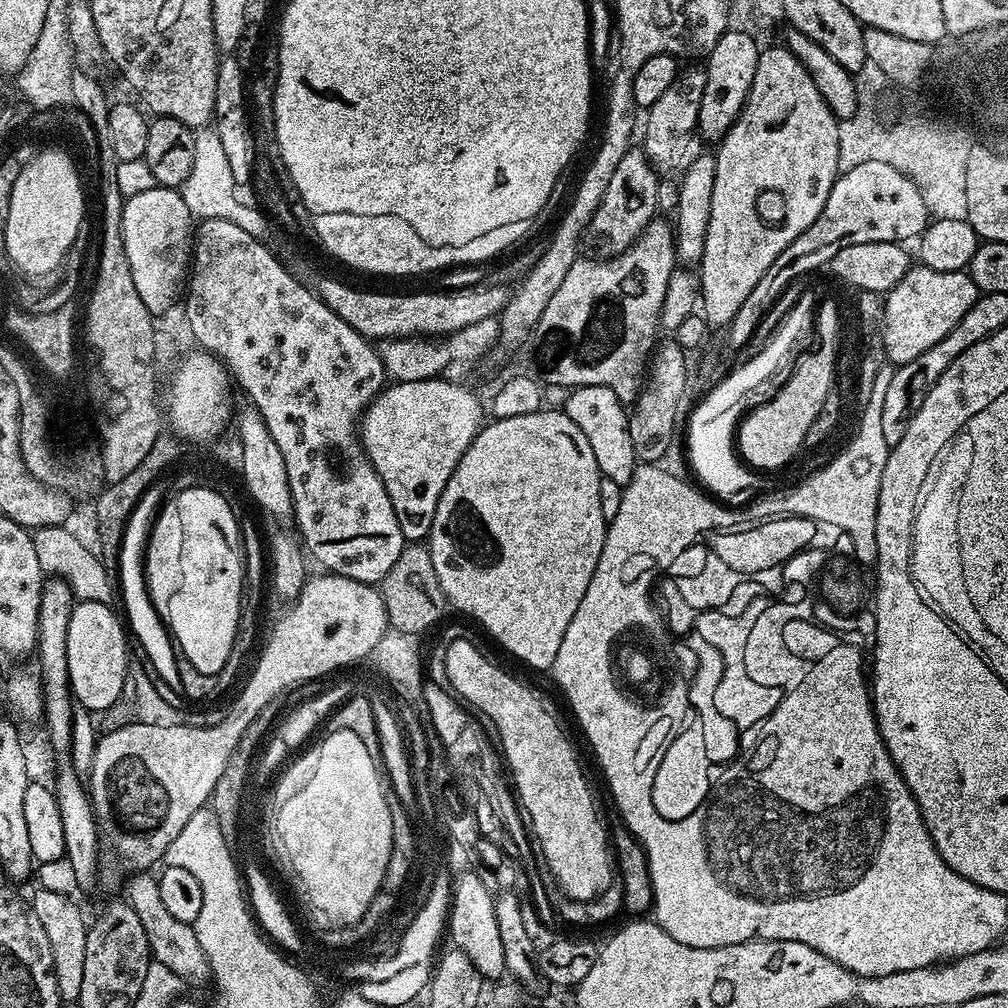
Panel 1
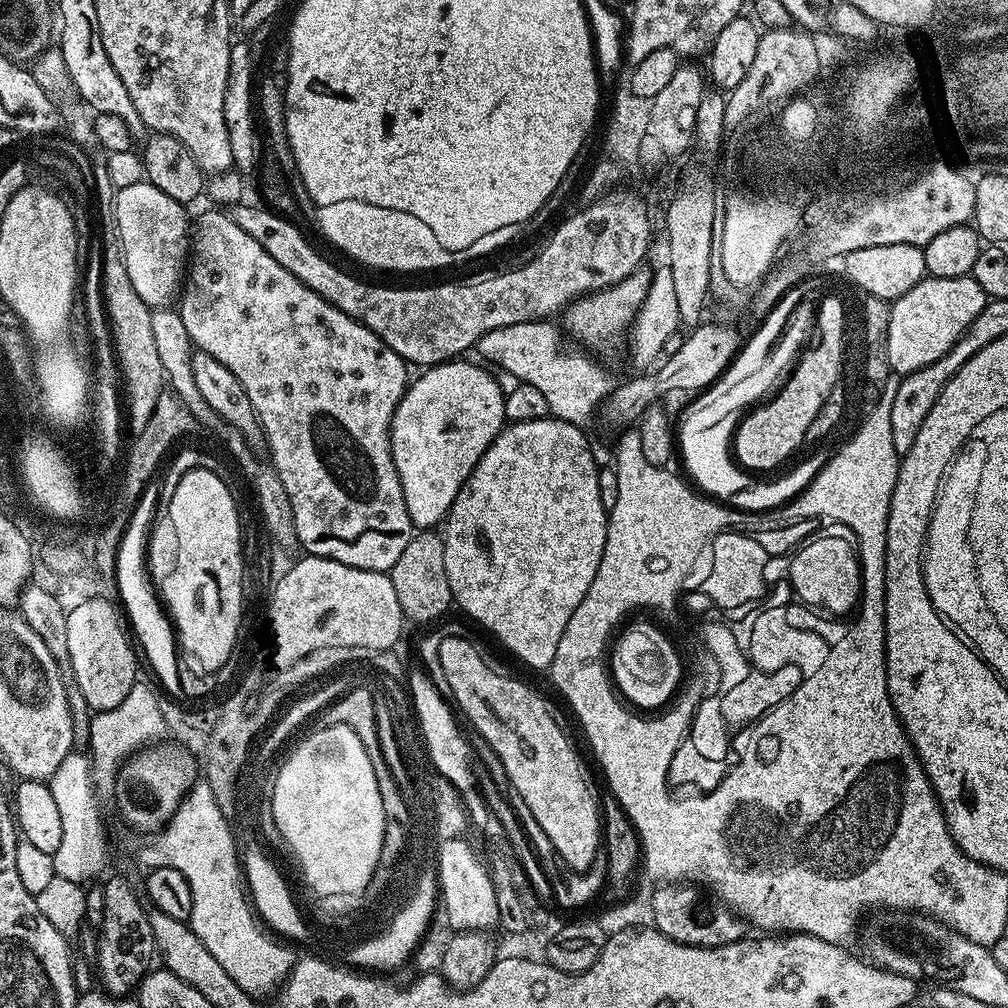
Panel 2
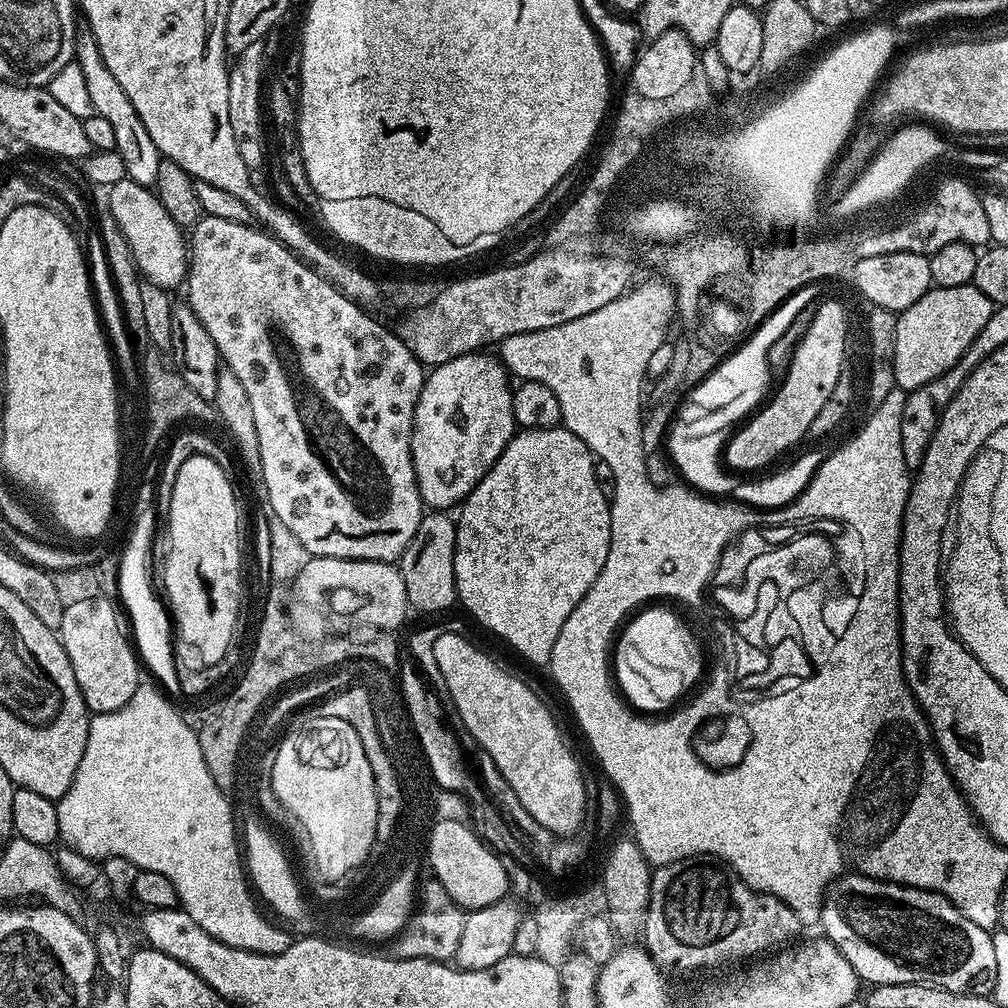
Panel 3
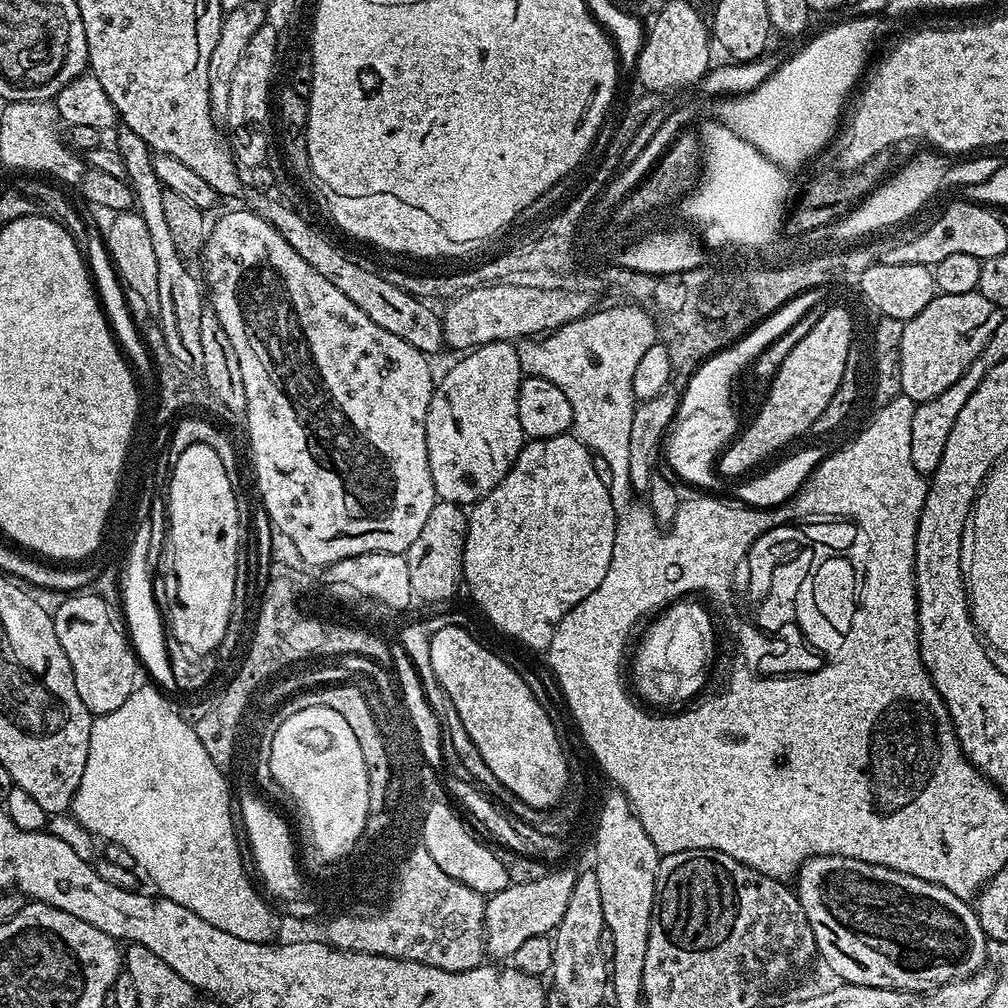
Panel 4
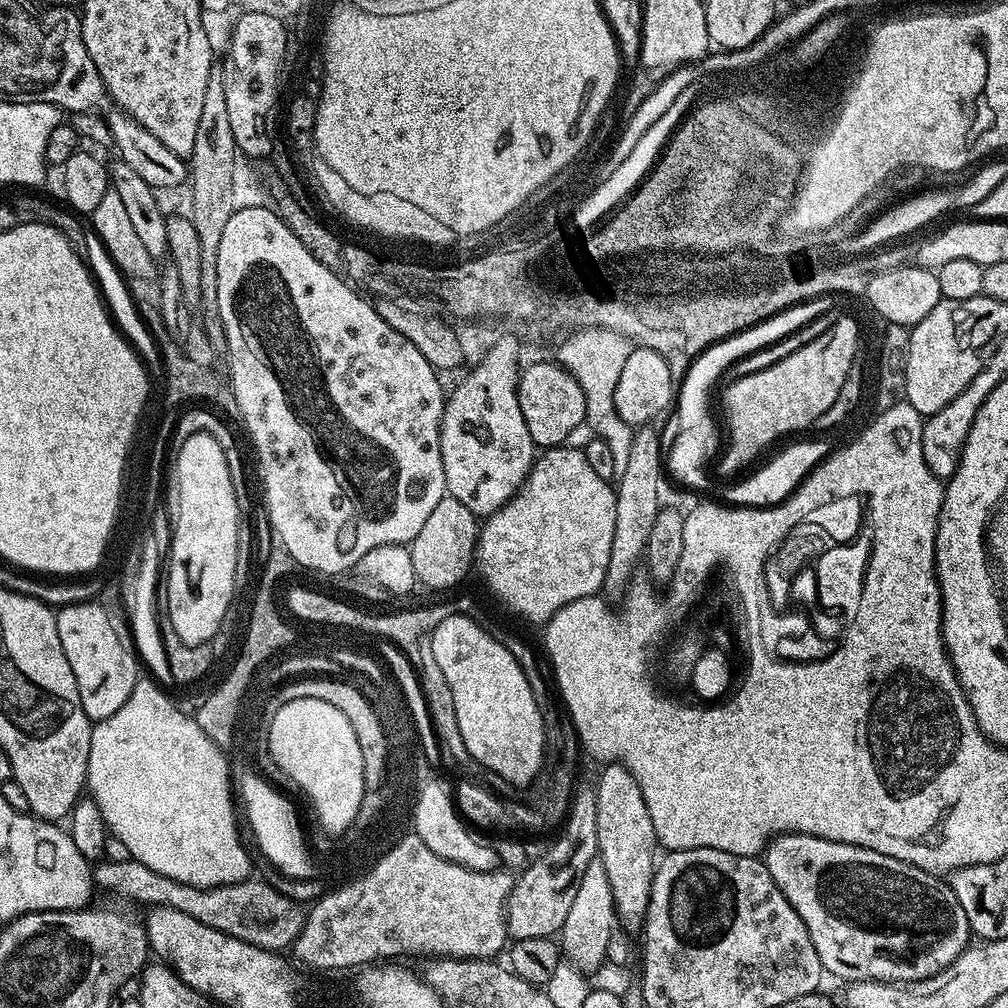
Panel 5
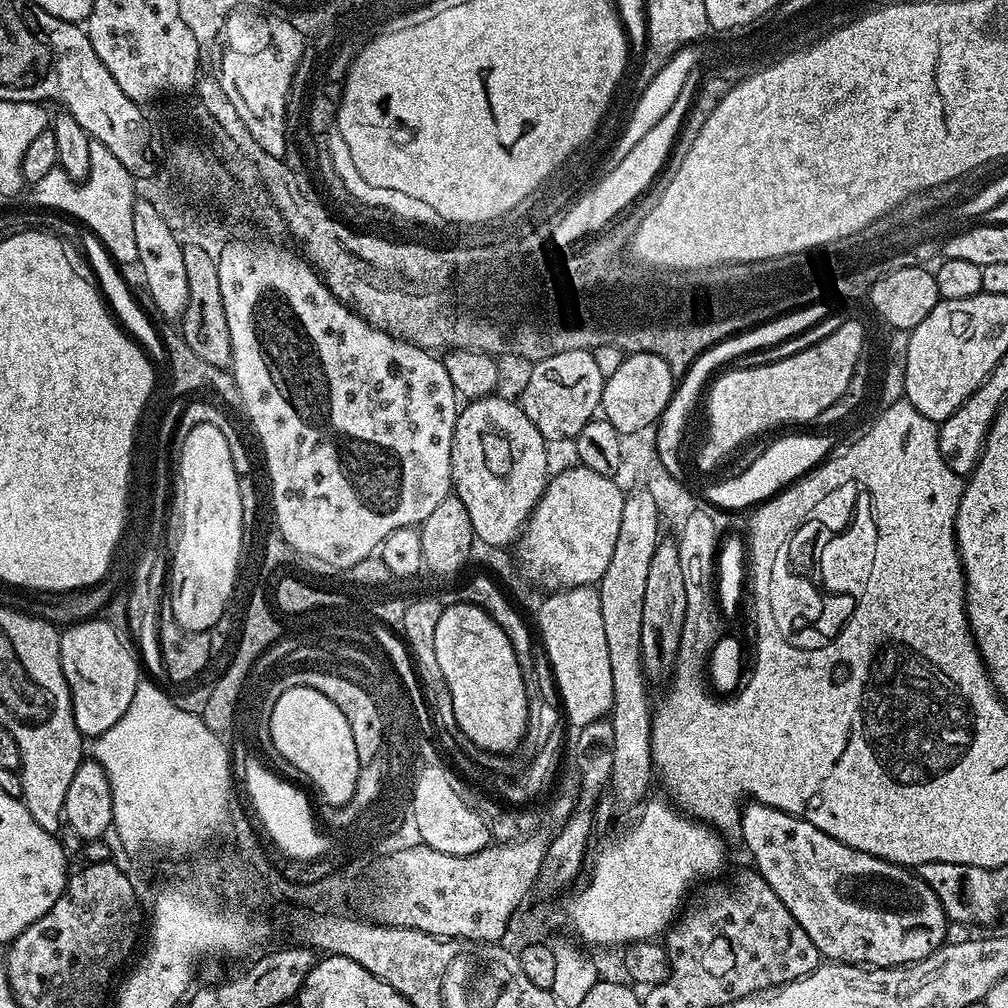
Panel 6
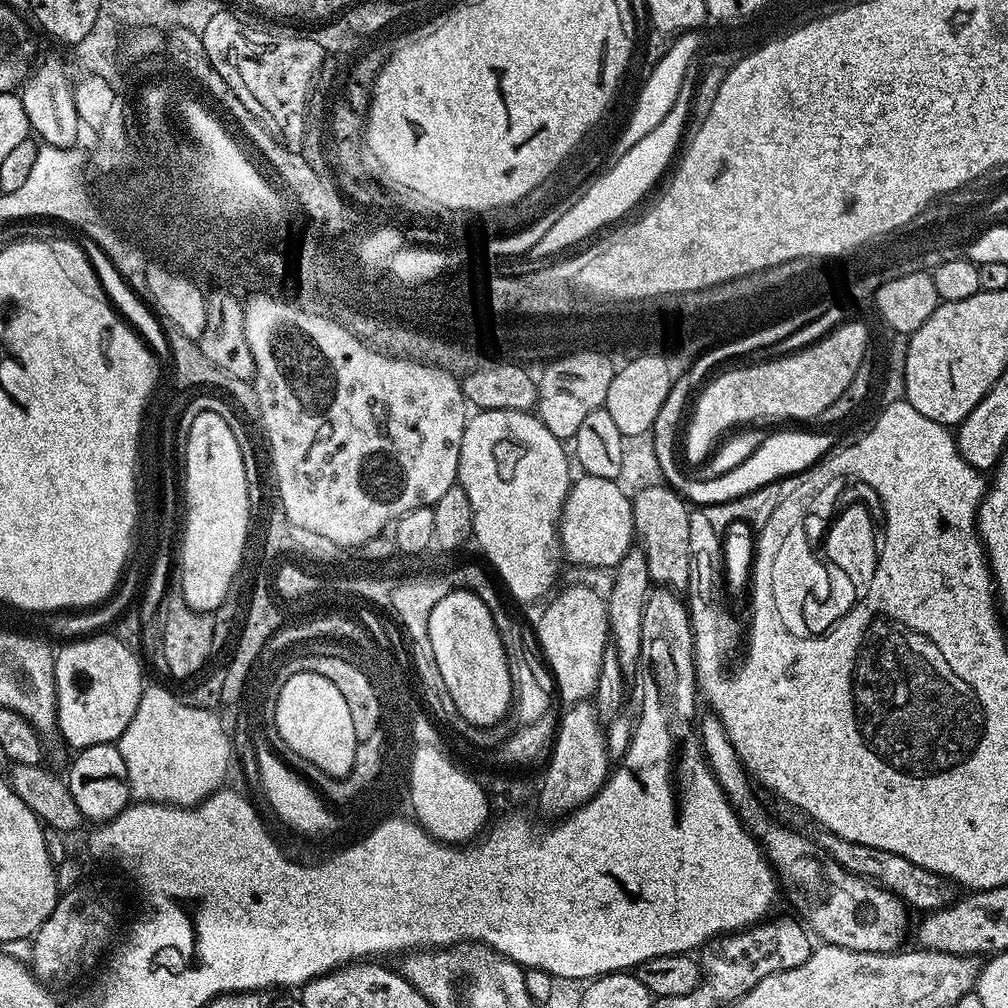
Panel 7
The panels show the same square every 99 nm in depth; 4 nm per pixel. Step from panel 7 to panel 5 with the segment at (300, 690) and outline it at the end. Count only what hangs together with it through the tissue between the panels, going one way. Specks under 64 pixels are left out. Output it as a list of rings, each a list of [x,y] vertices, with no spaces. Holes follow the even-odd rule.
[[[298,698],[294,702],[286,702],[270,723],[269,750],[276,765],[291,778],[293,785],[308,795],[321,826],[325,828],[323,831],[328,834],[347,832],[362,806],[365,782],[362,750],[358,750],[358,738],[354,738],[354,730],[350,722],[346,722],[342,710],[330,706],[330,702],[318,702],[318,698]]]

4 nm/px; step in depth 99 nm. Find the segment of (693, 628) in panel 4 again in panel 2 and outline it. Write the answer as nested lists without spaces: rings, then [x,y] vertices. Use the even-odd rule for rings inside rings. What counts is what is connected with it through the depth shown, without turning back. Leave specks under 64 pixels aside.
[[[640,622],[632,625],[628,631],[622,633],[617,642],[615,639],[610,652],[610,674],[617,691],[626,700],[628,698],[632,703],[636,704],[637,706],[634,706],[639,709],[656,710],[667,705],[671,701],[671,698],[677,693],[684,678],[684,666],[682,670],[680,656],[666,635],[654,625]]]

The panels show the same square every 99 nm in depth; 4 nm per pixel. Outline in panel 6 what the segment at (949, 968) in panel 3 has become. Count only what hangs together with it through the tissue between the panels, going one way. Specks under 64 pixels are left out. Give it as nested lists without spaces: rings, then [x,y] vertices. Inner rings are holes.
[[[755,802],[743,805],[738,835],[744,839],[752,855],[755,871],[782,898],[786,910],[810,934],[810,942],[828,962],[863,964],[870,968],[897,968],[903,964],[916,964],[934,953],[947,941],[950,921],[938,896],[915,871],[903,864],[892,864],[869,852],[846,846],[830,834],[818,830],[800,816]]]

